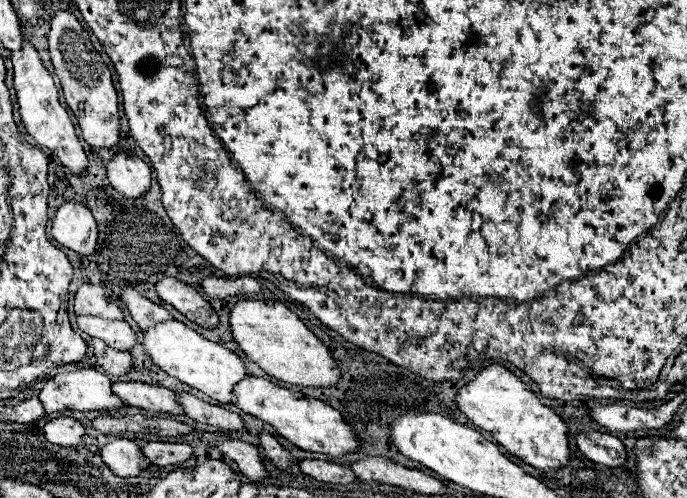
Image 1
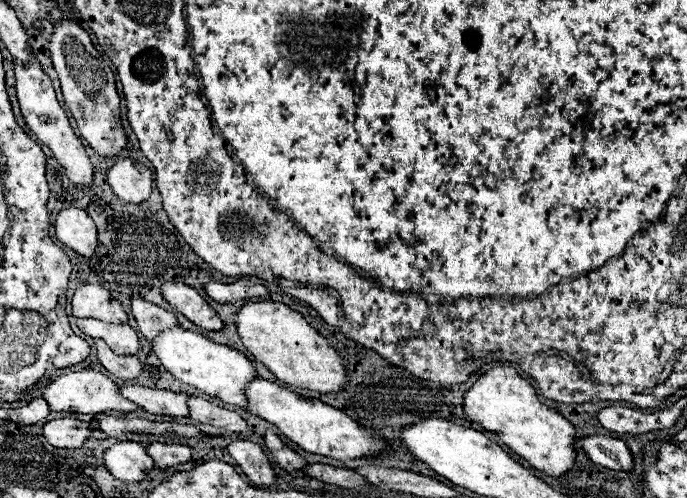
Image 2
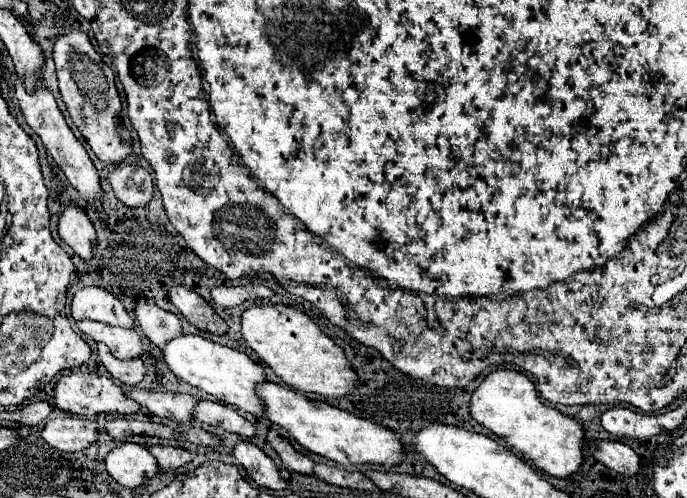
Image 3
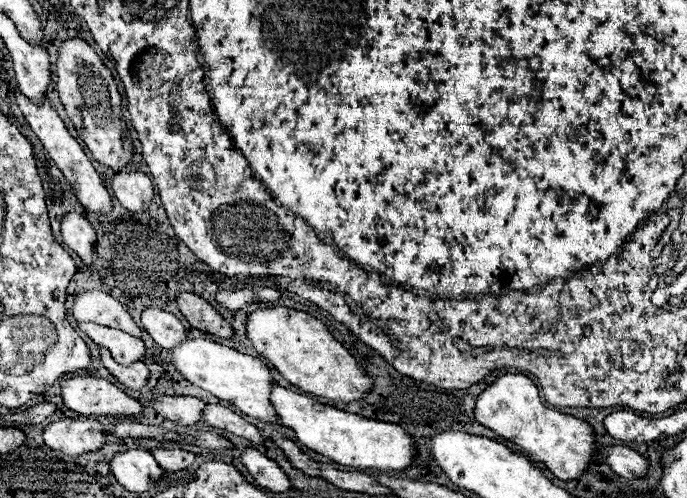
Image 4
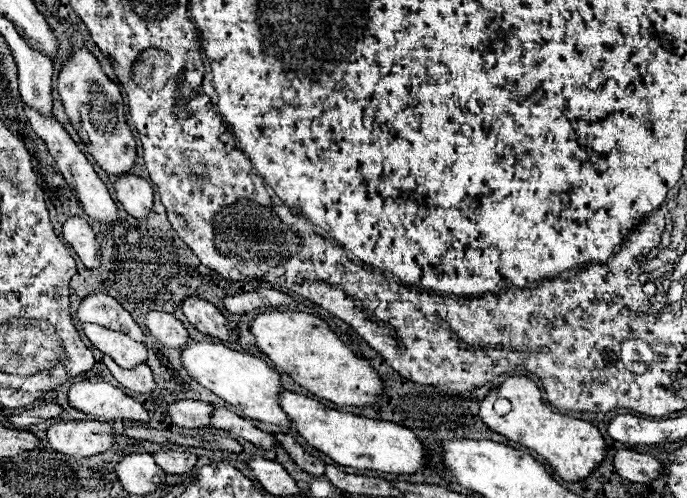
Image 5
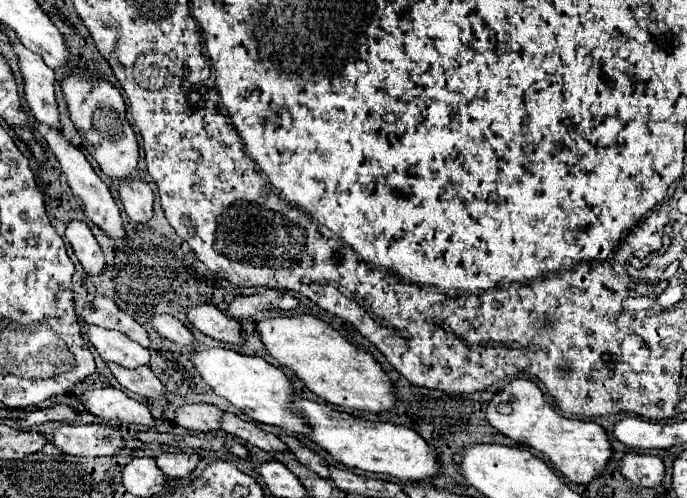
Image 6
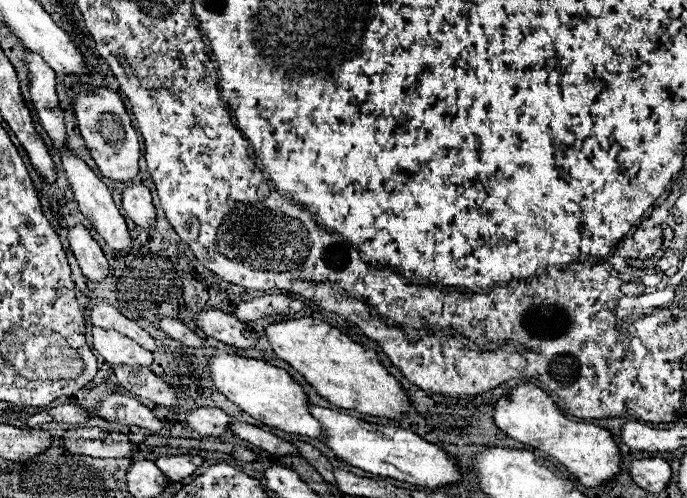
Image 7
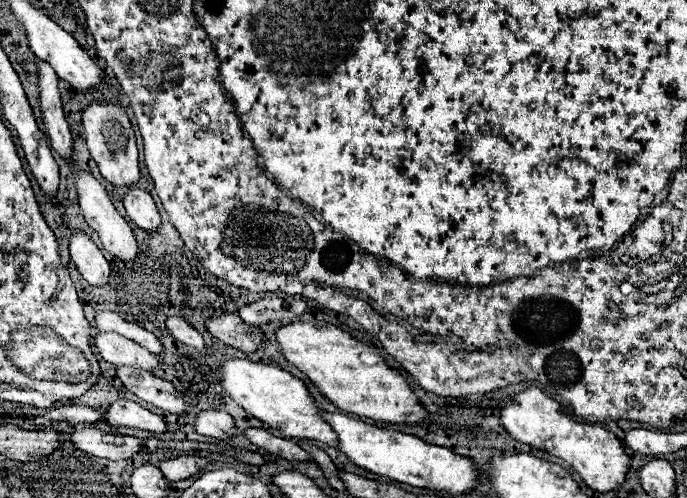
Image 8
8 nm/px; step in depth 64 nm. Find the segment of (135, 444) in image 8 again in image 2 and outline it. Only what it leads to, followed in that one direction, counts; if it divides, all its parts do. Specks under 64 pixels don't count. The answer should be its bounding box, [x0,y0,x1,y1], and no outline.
[44,418,90,448]

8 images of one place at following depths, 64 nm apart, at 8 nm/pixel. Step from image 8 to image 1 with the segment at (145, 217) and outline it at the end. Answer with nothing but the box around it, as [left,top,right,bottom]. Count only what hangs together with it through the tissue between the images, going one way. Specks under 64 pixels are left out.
[106,152,150,198]

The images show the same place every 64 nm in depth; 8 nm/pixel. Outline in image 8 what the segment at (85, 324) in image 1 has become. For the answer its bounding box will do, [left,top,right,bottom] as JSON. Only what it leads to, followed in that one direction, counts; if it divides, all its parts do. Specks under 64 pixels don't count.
[94,332,158,372]

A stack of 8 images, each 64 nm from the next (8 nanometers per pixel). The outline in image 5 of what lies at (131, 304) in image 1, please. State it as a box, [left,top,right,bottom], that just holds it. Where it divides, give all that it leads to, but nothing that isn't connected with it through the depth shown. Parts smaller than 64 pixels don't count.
[144,310,190,348]

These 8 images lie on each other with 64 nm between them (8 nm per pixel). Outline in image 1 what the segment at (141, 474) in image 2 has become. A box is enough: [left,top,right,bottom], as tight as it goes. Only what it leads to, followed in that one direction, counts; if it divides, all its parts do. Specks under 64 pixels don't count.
[102,438,150,476]

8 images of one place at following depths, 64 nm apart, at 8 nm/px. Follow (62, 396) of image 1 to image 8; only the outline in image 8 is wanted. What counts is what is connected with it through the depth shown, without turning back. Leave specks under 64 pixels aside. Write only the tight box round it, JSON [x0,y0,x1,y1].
[104,400,166,432]

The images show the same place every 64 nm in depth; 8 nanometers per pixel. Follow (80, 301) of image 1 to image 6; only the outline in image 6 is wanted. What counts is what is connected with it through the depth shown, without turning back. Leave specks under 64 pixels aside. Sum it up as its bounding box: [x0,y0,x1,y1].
[80,298,150,348]

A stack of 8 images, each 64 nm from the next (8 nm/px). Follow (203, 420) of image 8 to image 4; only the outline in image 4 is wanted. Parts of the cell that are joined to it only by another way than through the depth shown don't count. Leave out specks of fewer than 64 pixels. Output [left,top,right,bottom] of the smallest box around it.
[150,396,206,426]

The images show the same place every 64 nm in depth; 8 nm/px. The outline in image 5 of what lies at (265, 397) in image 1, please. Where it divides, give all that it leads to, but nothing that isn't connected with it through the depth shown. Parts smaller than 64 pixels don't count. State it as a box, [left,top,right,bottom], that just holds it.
[278,390,424,474]

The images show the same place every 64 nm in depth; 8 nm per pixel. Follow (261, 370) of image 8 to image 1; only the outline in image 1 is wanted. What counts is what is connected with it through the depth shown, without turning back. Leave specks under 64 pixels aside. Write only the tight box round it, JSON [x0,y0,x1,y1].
[144,320,246,402]

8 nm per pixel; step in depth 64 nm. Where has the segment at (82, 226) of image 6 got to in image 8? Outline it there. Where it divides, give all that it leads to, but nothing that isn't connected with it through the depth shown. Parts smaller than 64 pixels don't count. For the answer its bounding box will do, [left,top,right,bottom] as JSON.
[70,232,110,286]

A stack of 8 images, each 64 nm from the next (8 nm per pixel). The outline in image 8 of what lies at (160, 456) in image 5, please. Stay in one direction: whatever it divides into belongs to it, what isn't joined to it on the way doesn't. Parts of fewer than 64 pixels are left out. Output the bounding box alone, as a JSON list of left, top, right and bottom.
[158,456,206,482]

